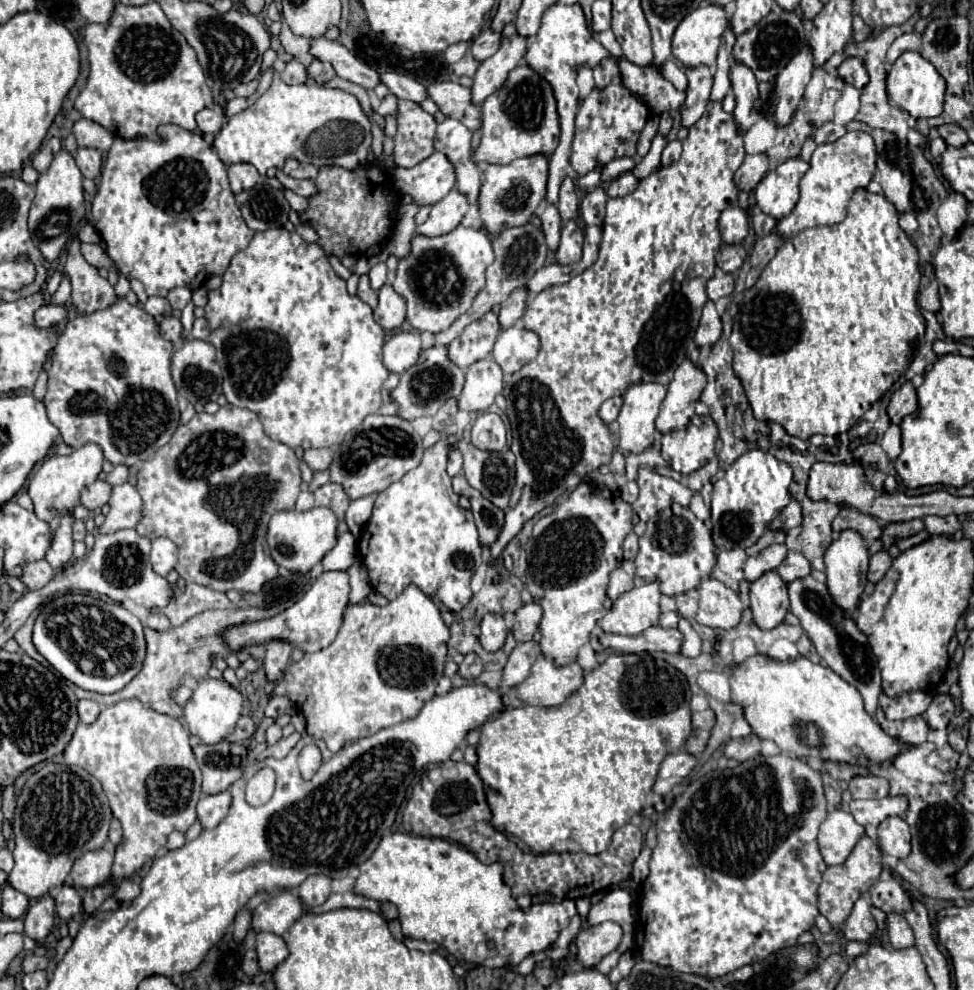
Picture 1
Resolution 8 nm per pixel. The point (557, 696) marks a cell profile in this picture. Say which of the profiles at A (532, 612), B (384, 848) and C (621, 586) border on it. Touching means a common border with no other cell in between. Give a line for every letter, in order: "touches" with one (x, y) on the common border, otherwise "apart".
A: apart
B: apart
C: apart

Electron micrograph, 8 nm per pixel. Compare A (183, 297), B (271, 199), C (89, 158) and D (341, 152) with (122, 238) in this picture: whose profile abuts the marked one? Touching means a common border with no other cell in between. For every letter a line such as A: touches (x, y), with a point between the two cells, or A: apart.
A: touches (176, 287)
B: touches (241, 214)
C: touches (101, 166)
D: touches (218, 155)

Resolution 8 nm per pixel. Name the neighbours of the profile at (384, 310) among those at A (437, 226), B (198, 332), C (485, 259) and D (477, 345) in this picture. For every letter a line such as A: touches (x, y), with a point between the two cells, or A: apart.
A: apart
B: apart
C: touches (403, 299)
D: apart

